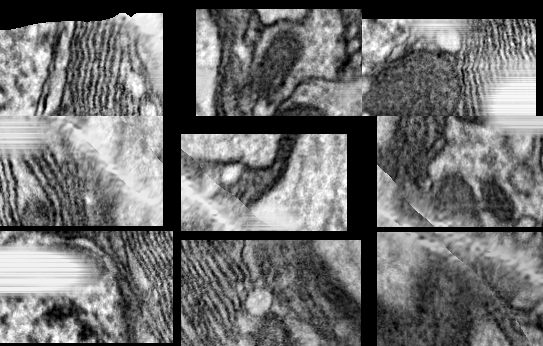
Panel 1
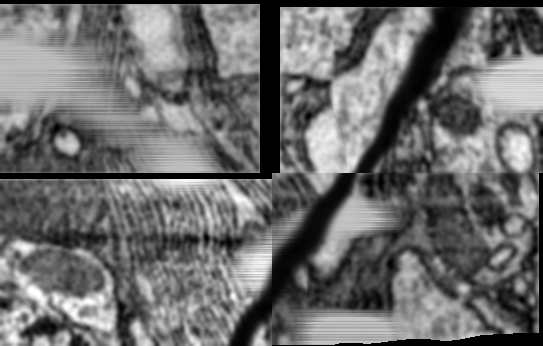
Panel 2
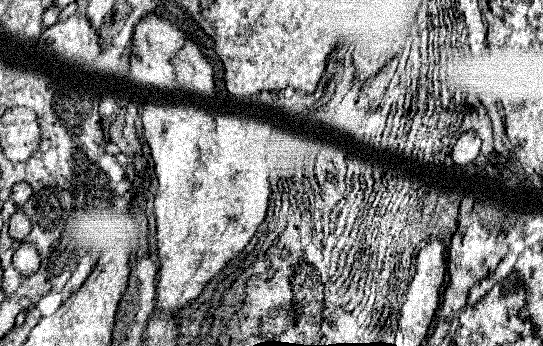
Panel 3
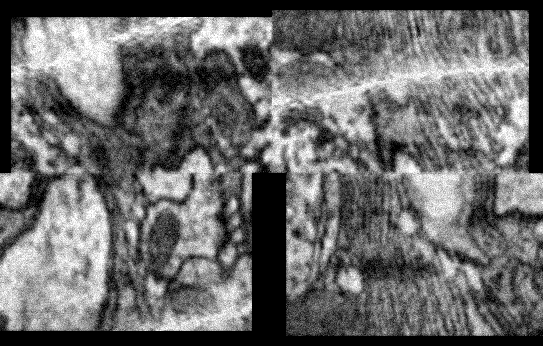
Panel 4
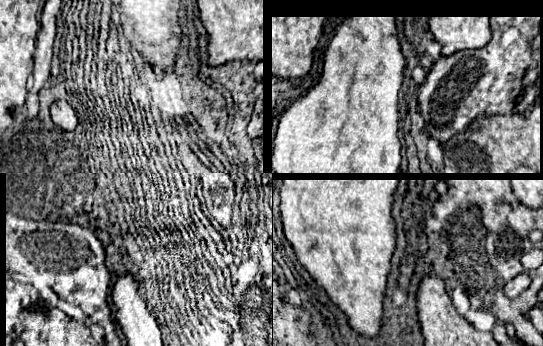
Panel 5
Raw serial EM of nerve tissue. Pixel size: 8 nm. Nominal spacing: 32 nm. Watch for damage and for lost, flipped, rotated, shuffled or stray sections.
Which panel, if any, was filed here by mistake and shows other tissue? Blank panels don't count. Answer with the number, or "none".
none

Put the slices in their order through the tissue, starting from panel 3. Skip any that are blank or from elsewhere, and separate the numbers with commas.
3, 5, 2, 1, 4

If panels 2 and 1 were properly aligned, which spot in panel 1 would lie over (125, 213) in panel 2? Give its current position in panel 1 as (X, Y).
(476, 98)

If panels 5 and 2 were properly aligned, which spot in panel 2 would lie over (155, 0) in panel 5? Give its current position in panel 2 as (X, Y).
(160, 24)

